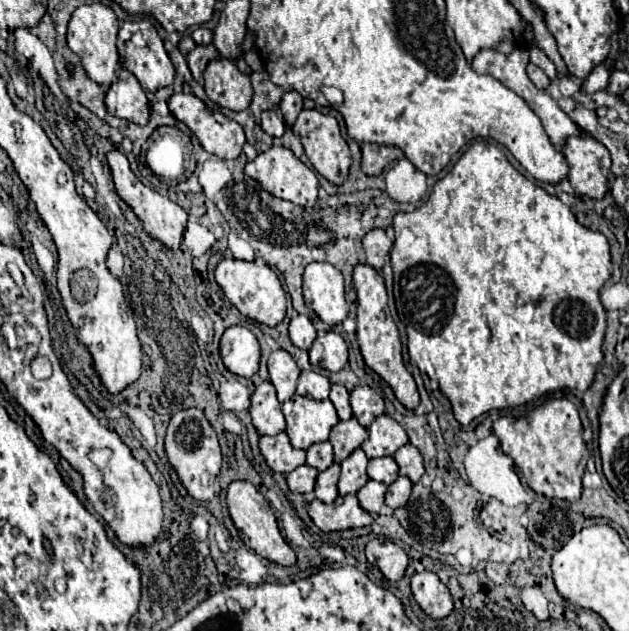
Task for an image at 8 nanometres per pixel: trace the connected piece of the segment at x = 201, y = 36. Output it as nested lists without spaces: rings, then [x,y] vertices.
[[[196,28],[196,30],[192,32],[192,38],[194,38],[194,42],[196,42],[196,44],[206,46],[206,44],[210,44],[210,42],[212,42],[214,32],[212,32],[212,30],[208,30],[208,28]]]

